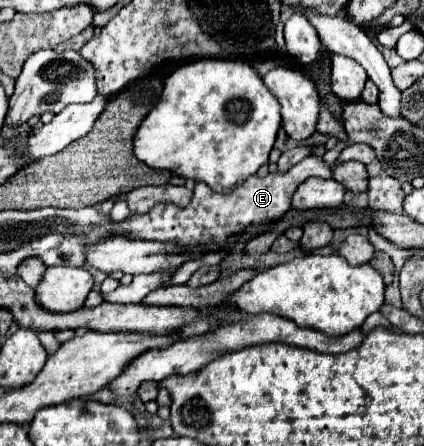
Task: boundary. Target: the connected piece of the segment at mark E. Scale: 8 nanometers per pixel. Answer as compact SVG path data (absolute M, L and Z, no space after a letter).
M363 143L359 145L347 145L335 163L325 163L321 157L305 157L297 165L293 165L287 173L269 173L267 177L251 175L243 185L239 185L231 193L215 193L205 183L197 183L193 191L193 199L185 209L179 209L171 203L157 203L147 215L131 215L127 221L119 223L119 227L125 231L123 235L129 239L149 239L149 241L173 241L179 245L221 245L225 239L253 223L259 223L263 219L275 219L285 215L291 209L291 195L309 177L321 177L331 179L333 167L347 161L361 161L371 163L375 161L375 151Z

